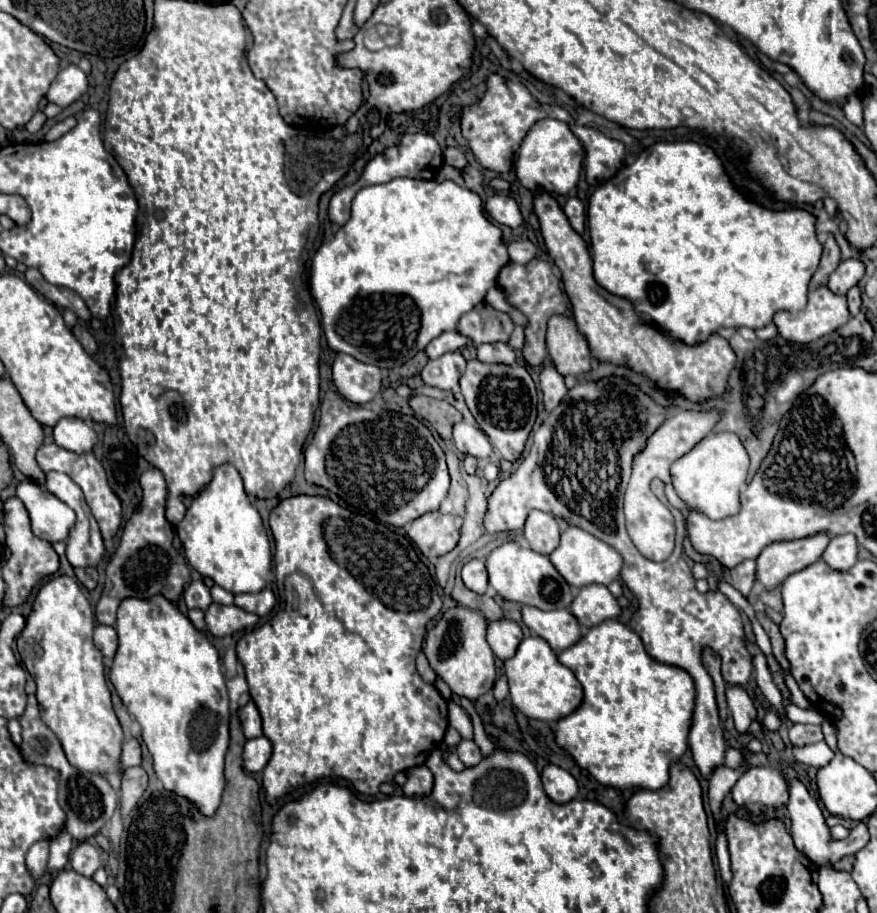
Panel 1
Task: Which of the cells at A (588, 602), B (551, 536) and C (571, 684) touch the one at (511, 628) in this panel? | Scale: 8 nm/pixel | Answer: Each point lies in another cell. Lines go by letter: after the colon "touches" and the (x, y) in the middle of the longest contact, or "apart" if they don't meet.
A: apart
B: apart
C: touches (515, 650)

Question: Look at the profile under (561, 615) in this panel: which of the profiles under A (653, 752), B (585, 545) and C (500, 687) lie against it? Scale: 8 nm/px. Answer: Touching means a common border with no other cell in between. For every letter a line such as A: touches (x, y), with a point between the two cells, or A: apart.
A: touches (572, 645)
B: apart
C: apart

